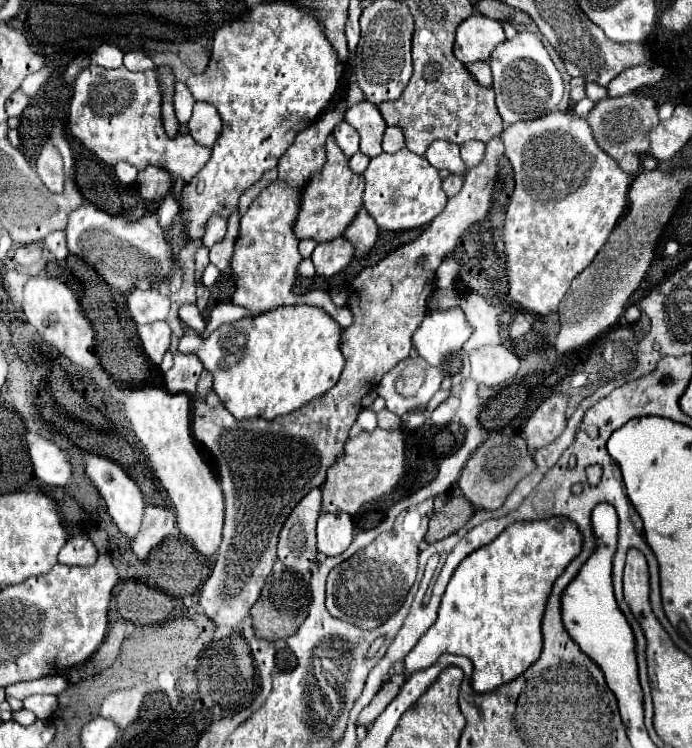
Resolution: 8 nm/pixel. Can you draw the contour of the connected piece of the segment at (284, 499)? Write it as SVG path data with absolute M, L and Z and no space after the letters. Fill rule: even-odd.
M493 137L487 143L485 157L479 165L471 167L465 173L463 189L449 199L445 211L437 215L431 225L411 243L391 251L385 259L381 259L373 267L365 267L351 283L349 297L347 297L347 309L353 313L353 323L343 329L341 333L341 353L345 357L345 369L335 383L333 389L323 393L321 397L315 397L309 405L285 415L277 417L273 421L265 419L243 419L237 421L225 407L221 407L221 401L211 391L207 399L193 397L193 435L197 441L201 441L217 459L219 463L219 479L221 489L225 495L225 527L223 527L223 541L217 553L217 563L213 567L211 577L201 589L199 605L203 613L213 621L215 627L227 627L235 629L245 615L249 615L249 609L261 595L261 587L265 579L271 575L273 563L277 559L277 535L293 511L293 507L313 489L321 487L325 481L327 469L335 463L337 455L341 455L343 445L349 437L349 431L361 411L361 397L369 393L385 373L389 373L399 361L409 357L409 351L413 347L411 337L413 331L421 325L421 319L427 315L427 301L435 291L435 271L441 265L441 261L455 249L459 237L477 221L481 221L491 203L491 193L497 177L497 163L499 157L505 153L501 137ZM425 257L425 261L419 265L417 259Z

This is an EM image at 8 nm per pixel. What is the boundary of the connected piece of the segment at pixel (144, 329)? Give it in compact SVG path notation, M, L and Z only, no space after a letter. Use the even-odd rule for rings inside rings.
M165 321L141 325L141 327L137 327L137 335L139 335L141 345L143 345L145 353L149 355L149 359L159 365L165 351L169 349L169 337L171 337L169 325Z

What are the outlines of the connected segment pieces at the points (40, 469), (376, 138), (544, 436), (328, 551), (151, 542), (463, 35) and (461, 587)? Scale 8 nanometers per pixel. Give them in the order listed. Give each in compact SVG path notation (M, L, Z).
M37 433L27 435L27 447L33 461L35 477L53 487L65 487L71 479L71 463L67 455L53 443Z
M357 103L345 113L345 121L359 131L361 151L367 157L377 157L383 153L381 139L387 123L381 119L379 107L373 107L373 103Z
M553 393L535 409L535 413L529 417L523 429L529 453L535 453L537 449L553 443L563 433L567 423L565 407L567 407L567 395Z
M323 513L317 521L317 549L327 555L335 557L341 555L353 539L353 519L345 513Z
M147 505L141 529L135 535L131 549L139 559L145 559L151 553L151 549L155 549L163 539L171 537L173 533L177 533L175 513L163 507Z
M473 13L467 17L455 33L455 57L461 63L487 61L493 47L505 41L505 33L499 21L483 17L481 13Z
M541 519L541 521L529 521L529 523L513 523L509 525L495 541L481 547L477 553L471 553L465 557L459 567L455 569L447 591L441 599L439 617L435 625L419 639L415 649L405 657L405 673L393 675L393 681L385 683L383 689L375 695L375 699L365 707L365 711L357 717L357 727L367 727L373 723L373 719L389 705L389 701L399 693L399 687L411 675L413 671L431 667L443 653L463 655L469 657L473 663L473 679L471 685L477 693L489 693L499 689L501 685L517 679L521 673L525 673L537 659L543 647L541 639L541 615L545 611L545 599L549 597L549 591L561 575L561 571L577 557L577 551L581 551L581 535L577 535L577 527L569 523L569 519Z

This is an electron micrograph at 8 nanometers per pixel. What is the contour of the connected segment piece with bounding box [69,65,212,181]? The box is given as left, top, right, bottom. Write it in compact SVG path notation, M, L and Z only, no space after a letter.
M91 65L79 73L73 83L73 99L69 107L69 131L89 151L107 165L125 159L139 171L149 165L169 171L175 179L193 179L209 161L212 148L199 145L190 134L169 139L161 121L161 91L157 73L133 73L125 67L105 69Z

